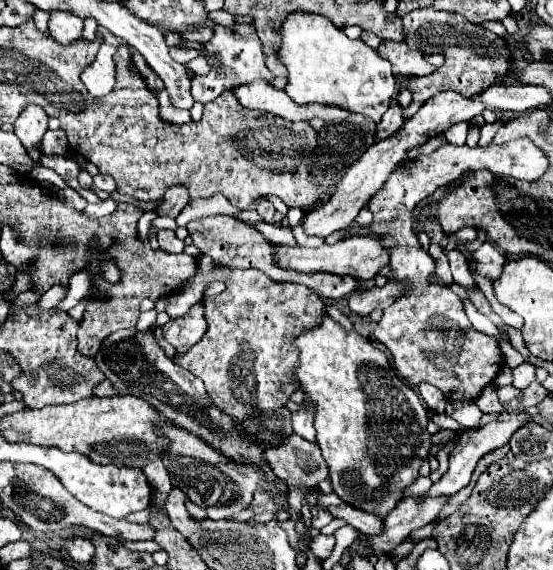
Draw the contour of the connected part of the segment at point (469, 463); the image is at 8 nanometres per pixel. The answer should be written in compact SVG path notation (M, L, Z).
M503 412L497 422L491 422L491 424L487 424L487 426L483 426L483 428L466 428L460 425L456 420L447 416L446 413L435 413L432 416L432 420L441 429L456 429L462 432L457 446L455 446L455 448L451 450L451 454L449 454L449 468L447 468L447 472L441 476L439 482L435 482L435 484L431 486L429 492L425 494L425 496L435 498L435 496L451 496L451 494L457 494L461 488L465 488L465 486L469 484L469 480L471 480L471 474L473 474L473 470L475 470L479 458L481 458L483 454L487 454L487 452L491 452L491 450L495 450L495 448L507 444L507 440L511 438L511 434L513 434L519 426L523 426L523 422L525 422L527 418L525 418L525 416L511 416L511 414Z

